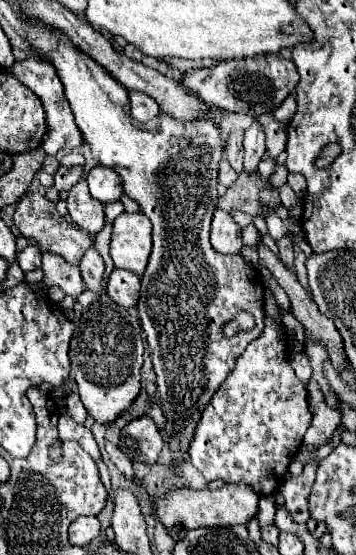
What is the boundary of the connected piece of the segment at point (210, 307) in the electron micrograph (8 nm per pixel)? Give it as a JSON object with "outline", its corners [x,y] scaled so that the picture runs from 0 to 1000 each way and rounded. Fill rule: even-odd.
{"outline":[[[76,34],[76,70],[87,85],[143,110],[183,157],[183,175],[211,207],[233,247],[244,250],[261,283],[312,301],[340,323],[351,348],[396,369],[396,380],[430,402],[430,452],[407,492],[396,495],[396,539],[385,546],[390,575],[402,596],[413,600],[413,618],[424,625],[424,647],[441,672],[441,712],[452,719],[452,737],[469,751],[469,787],[486,813],[486,831],[503,838],[525,823],[525,809],[587,719],[604,712],[610,697],[632,686],[638,672],[654,668],[666,643],[688,625],[722,611],[739,596],[739,503],[677,459],[621,459],[587,438],[587,405],[610,362],[610,308],[626,283],[632,254],[621,247],[615,225],[593,211],[553,218],[508,218],[447,204],[435,229],[402,236],[362,204],[362,168],[334,153],[284,117],[272,117],[250,99],[222,92],[183,63],[154,52],[132,52],[115,38]],[[671,560],[699,560],[716,571],[716,589],[699,596],[671,596],[654,607],[632,607],[621,589],[649,578]]]}

